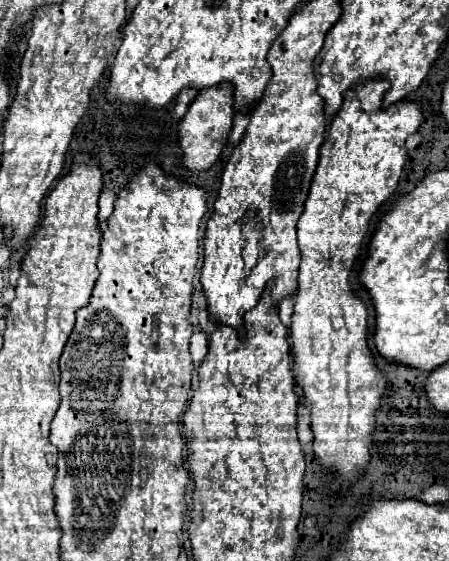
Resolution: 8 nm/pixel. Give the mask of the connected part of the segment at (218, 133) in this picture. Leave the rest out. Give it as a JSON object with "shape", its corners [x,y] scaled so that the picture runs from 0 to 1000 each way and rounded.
{"shape":[[[499,148],[481,155],[463,155],[441,166],[432,184],[419,191],[419,201],[401,216],[396,226],[396,255],[410,273],[405,294],[423,305],[459,305],[468,301],[481,283],[490,280],[512,230],[517,230],[517,212],[521,212],[521,194],[517,194],[517,176],[521,176],[521,155]]]}

